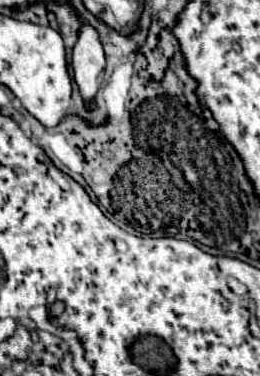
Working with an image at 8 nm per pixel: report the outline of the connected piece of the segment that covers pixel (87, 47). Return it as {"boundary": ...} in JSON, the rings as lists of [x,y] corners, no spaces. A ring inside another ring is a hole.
{"boundary":[[[80,20],[80,36],[78,48],[74,48],[72,54],[72,68],[80,94],[86,100],[92,100],[96,96],[104,64],[104,48],[98,38],[98,30],[92,28],[86,20]]]}

